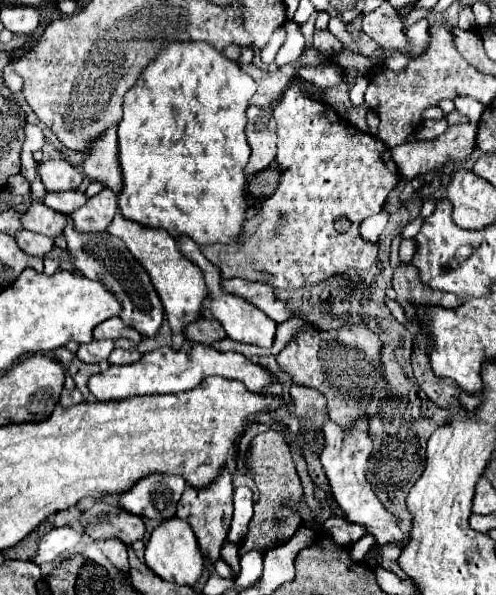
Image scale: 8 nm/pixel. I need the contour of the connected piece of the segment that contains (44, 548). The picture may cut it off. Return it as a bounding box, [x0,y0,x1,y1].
[34,527,84,565]

